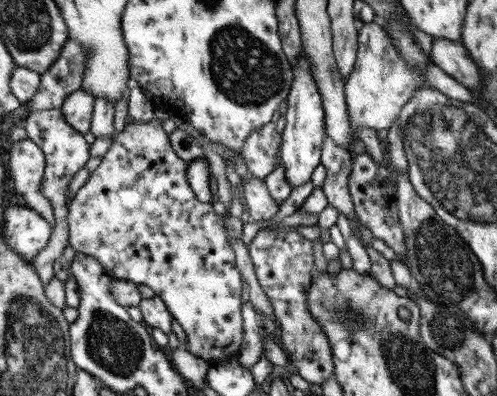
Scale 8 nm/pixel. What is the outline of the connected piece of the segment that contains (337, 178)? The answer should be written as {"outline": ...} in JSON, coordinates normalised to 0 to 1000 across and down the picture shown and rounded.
{"outline":[[[654,343],[648,374],[648,417],[654,422],[654,447],[648,477],[660,515],[672,520],[702,556],[710,588],[718,551],[700,482],[700,444],[706,434],[708,396],[690,371],[674,364],[662,343]]]}

